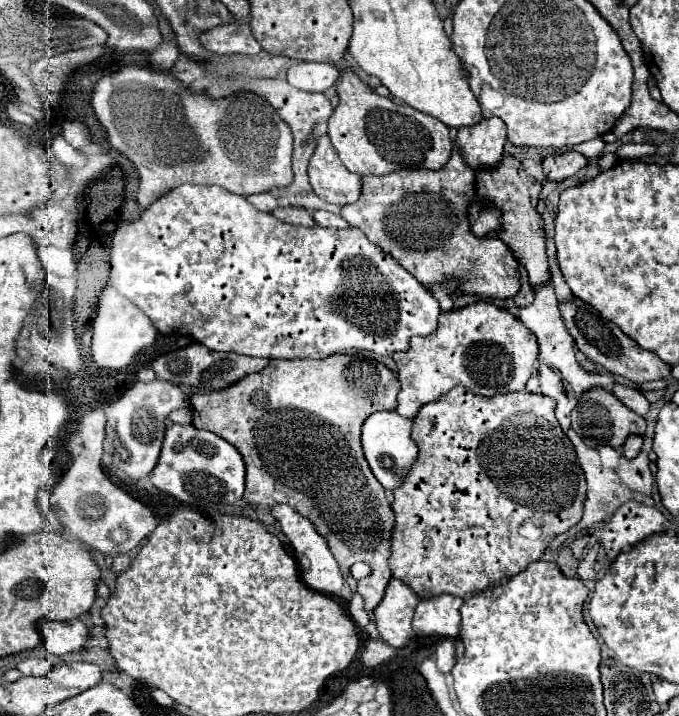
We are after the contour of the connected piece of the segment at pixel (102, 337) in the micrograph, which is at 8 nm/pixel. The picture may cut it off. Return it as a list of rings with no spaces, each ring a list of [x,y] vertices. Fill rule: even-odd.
[[[108,280],[105,289],[97,299],[95,313],[91,319],[91,355],[93,355],[93,361],[99,367],[123,369],[135,359],[135,355],[139,351],[153,345],[155,337],[157,337],[157,329],[151,323],[151,319],[143,311],[139,311],[131,303],[131,299],[127,299],[113,285],[109,285]]]

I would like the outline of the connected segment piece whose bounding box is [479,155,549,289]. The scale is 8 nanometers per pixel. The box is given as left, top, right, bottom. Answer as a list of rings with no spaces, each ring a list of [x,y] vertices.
[[[505,155],[503,167],[499,171],[487,171],[483,179],[479,179],[479,191],[483,195],[491,195],[495,199],[495,205],[501,207],[503,211],[503,235],[501,239],[515,251],[515,257],[519,263],[529,271],[531,285],[537,289],[545,281],[549,281],[549,263],[547,263],[547,253],[545,253],[545,237],[543,237],[543,221],[537,213],[537,197],[541,193],[541,183],[525,173],[521,163]]]

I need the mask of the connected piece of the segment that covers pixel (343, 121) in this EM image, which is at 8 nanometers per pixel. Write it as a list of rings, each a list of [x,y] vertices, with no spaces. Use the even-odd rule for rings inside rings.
[[[341,73],[339,105],[329,119],[329,137],[343,165],[355,175],[389,175],[399,169],[437,171],[449,161],[453,139],[449,127],[409,105],[397,105],[387,97],[375,95],[371,87],[353,73]]]

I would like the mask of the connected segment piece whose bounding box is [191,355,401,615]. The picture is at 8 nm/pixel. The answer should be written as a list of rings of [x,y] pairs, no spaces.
[[[331,355],[331,357],[325,357],[325,359],[295,359],[295,361],[293,359],[291,361],[275,359],[275,361],[269,361],[269,365],[263,371],[251,373],[251,375],[243,377],[241,381],[233,383],[233,387],[227,387],[223,391],[205,393],[205,395],[197,395],[197,393],[191,395],[193,425],[197,429],[207,429],[207,431],[223,437],[225,441],[235,445],[235,449],[243,455],[243,461],[245,461],[245,467],[247,467],[247,489],[245,489],[243,499],[247,503],[261,505],[261,507],[263,505],[275,505],[275,503],[289,503],[291,507],[295,507],[295,511],[299,511],[301,515],[305,515],[307,519],[311,519],[315,523],[317,531],[327,539],[327,543],[331,547],[331,553],[335,555],[335,559],[337,559],[337,563],[341,567],[351,567],[357,561],[363,561],[363,563],[367,563],[371,567],[371,575],[357,583],[357,591],[363,595],[365,611],[369,615],[381,603],[385,587],[387,587],[387,583],[391,579],[387,559],[391,555],[391,533],[393,533],[393,525],[395,525],[395,515],[393,515],[393,509],[391,509],[391,505],[389,505],[389,501],[385,497],[385,491],[383,491],[381,483],[375,479],[375,475],[371,473],[371,469],[369,469],[369,465],[365,461],[365,455],[363,455],[363,449],[361,449],[361,425],[375,411],[393,411],[397,407],[399,389],[401,387],[399,387],[397,375],[391,369],[387,369],[385,365],[375,363],[373,359],[355,359],[355,357],[349,357],[349,355]]]

